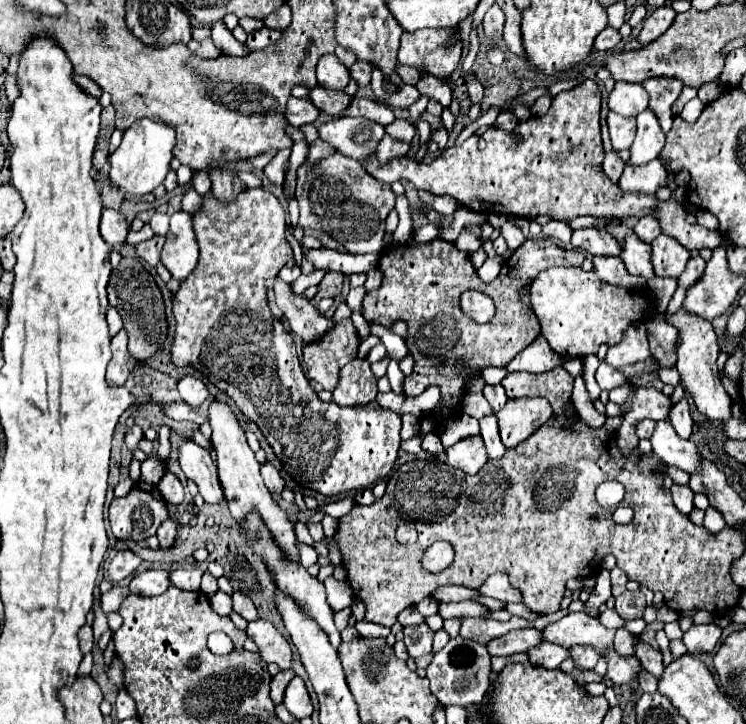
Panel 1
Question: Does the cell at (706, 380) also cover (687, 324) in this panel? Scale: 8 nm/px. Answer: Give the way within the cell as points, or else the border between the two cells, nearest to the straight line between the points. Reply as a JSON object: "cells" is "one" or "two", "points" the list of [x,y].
{"cells":"one","points":[[700,352]]}

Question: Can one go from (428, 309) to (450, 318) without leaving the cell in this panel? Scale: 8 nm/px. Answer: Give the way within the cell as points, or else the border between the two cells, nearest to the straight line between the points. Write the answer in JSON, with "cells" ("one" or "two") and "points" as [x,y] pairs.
{"cells":"one","points":[[434,310]]}

